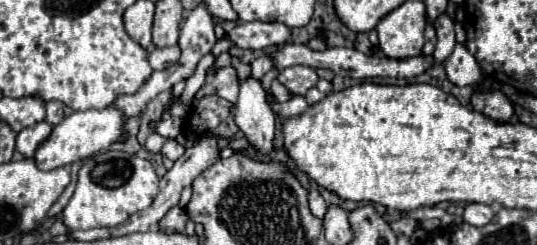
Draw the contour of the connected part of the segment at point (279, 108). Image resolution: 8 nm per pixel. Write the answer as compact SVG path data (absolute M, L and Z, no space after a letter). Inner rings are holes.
M297 95L297 97L291 97L287 103L275 103L275 101L273 101L271 107L273 107L275 113L279 113L279 115L283 115L283 117L299 117L301 113L305 113L305 109L307 109L309 105L307 105L305 97Z

